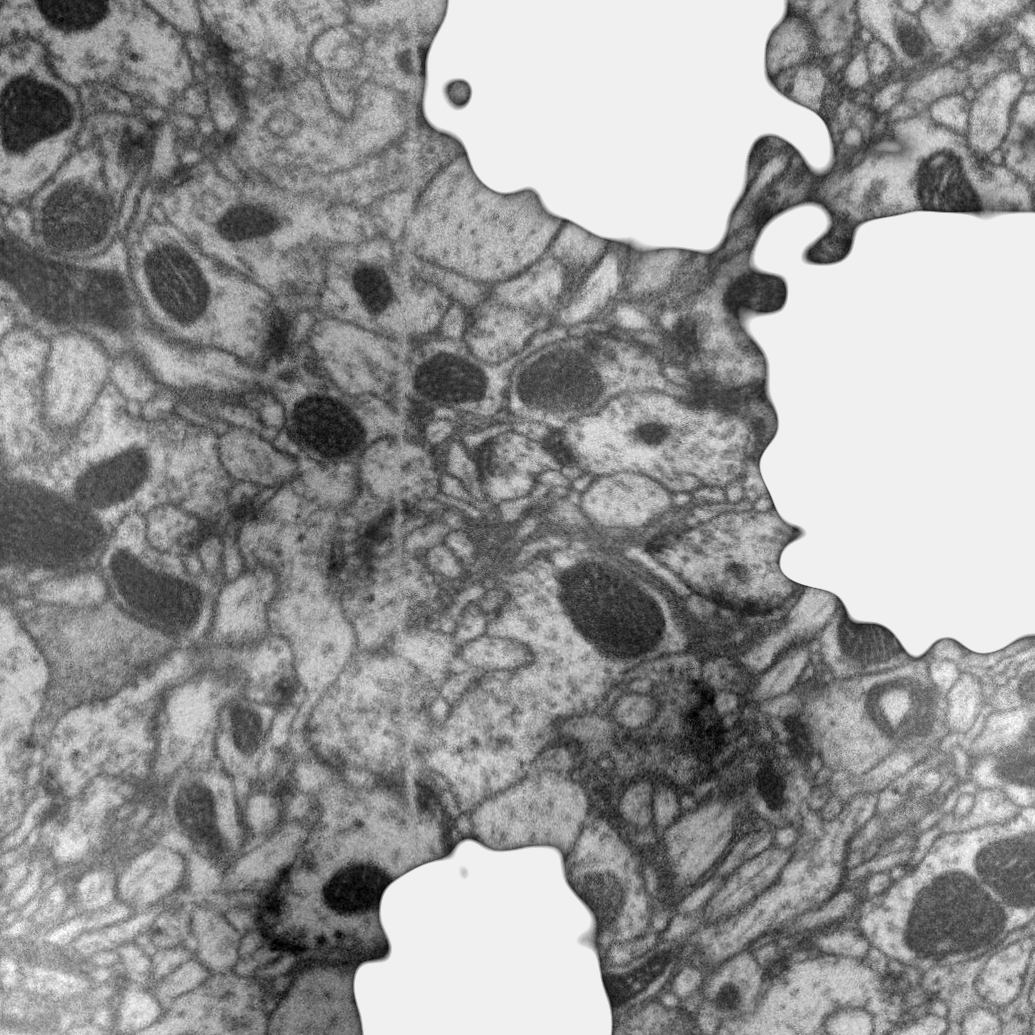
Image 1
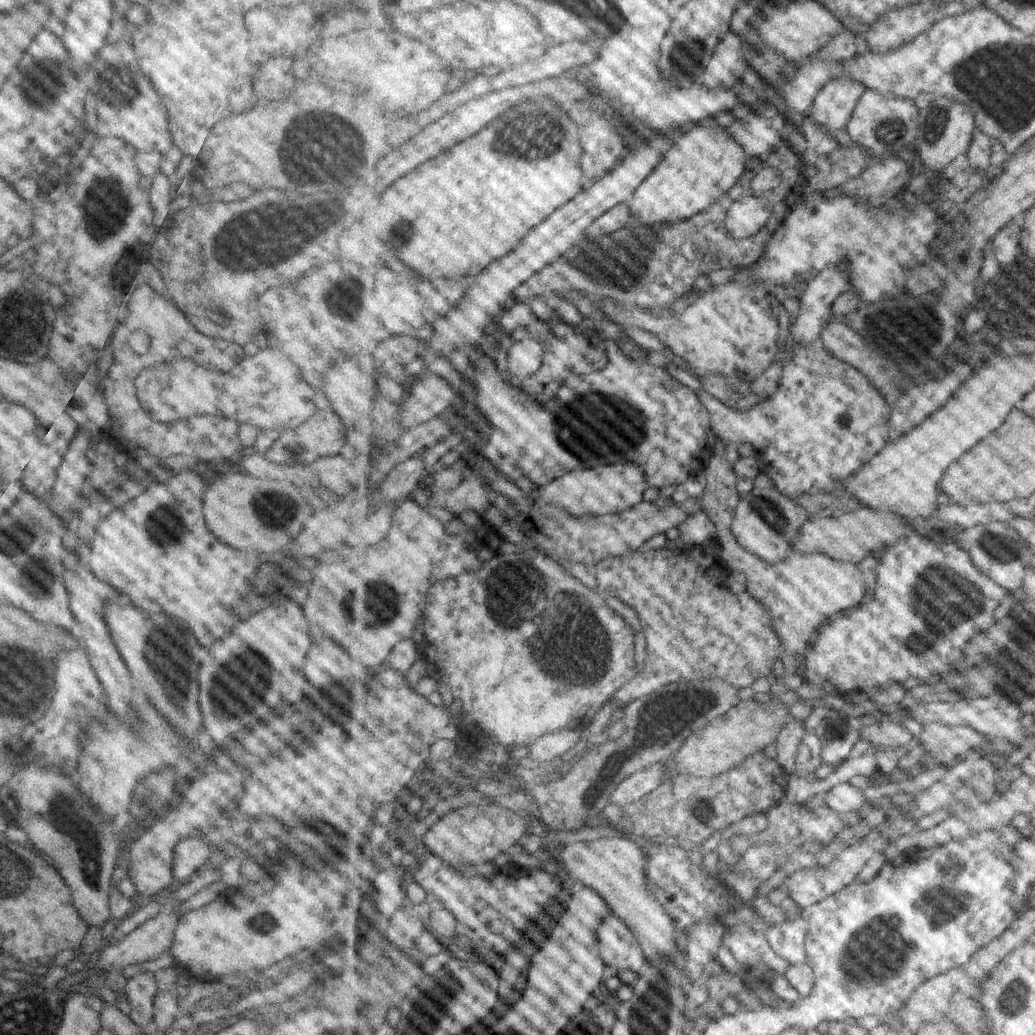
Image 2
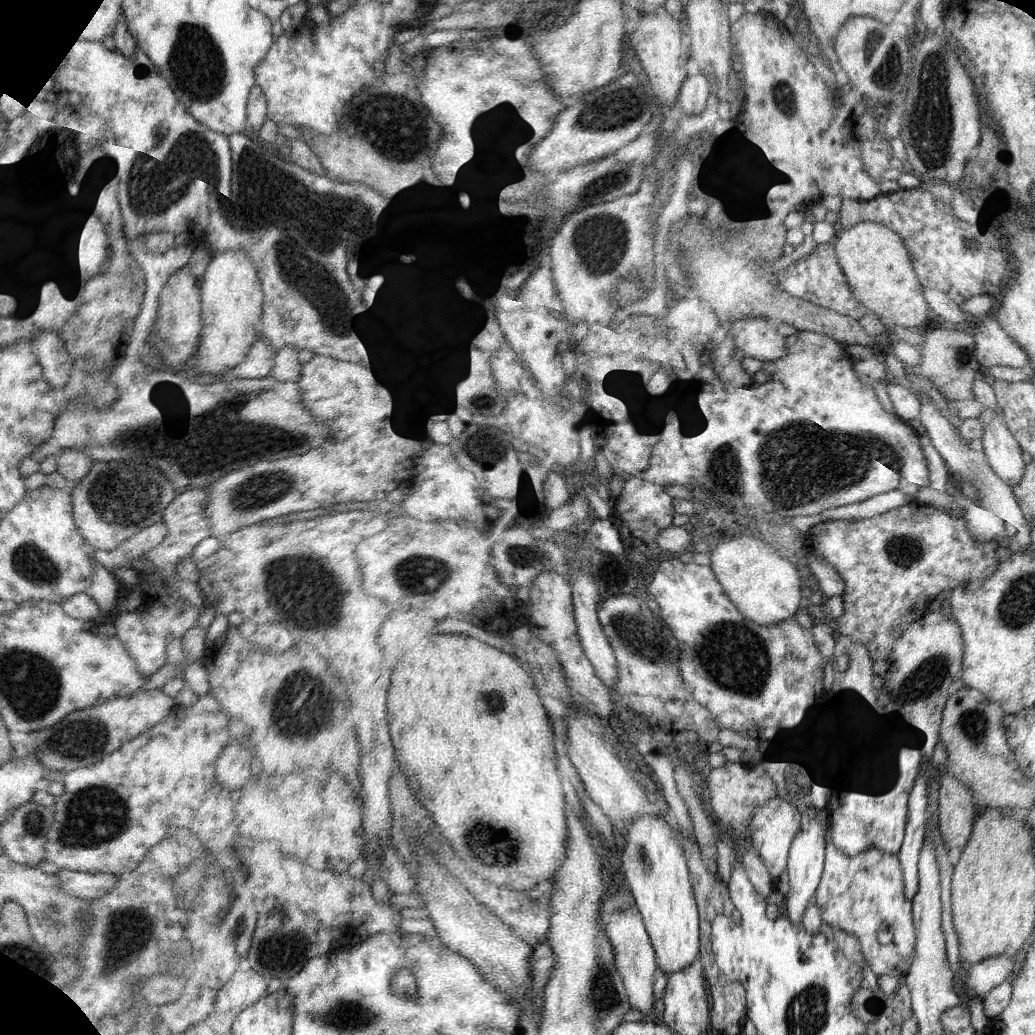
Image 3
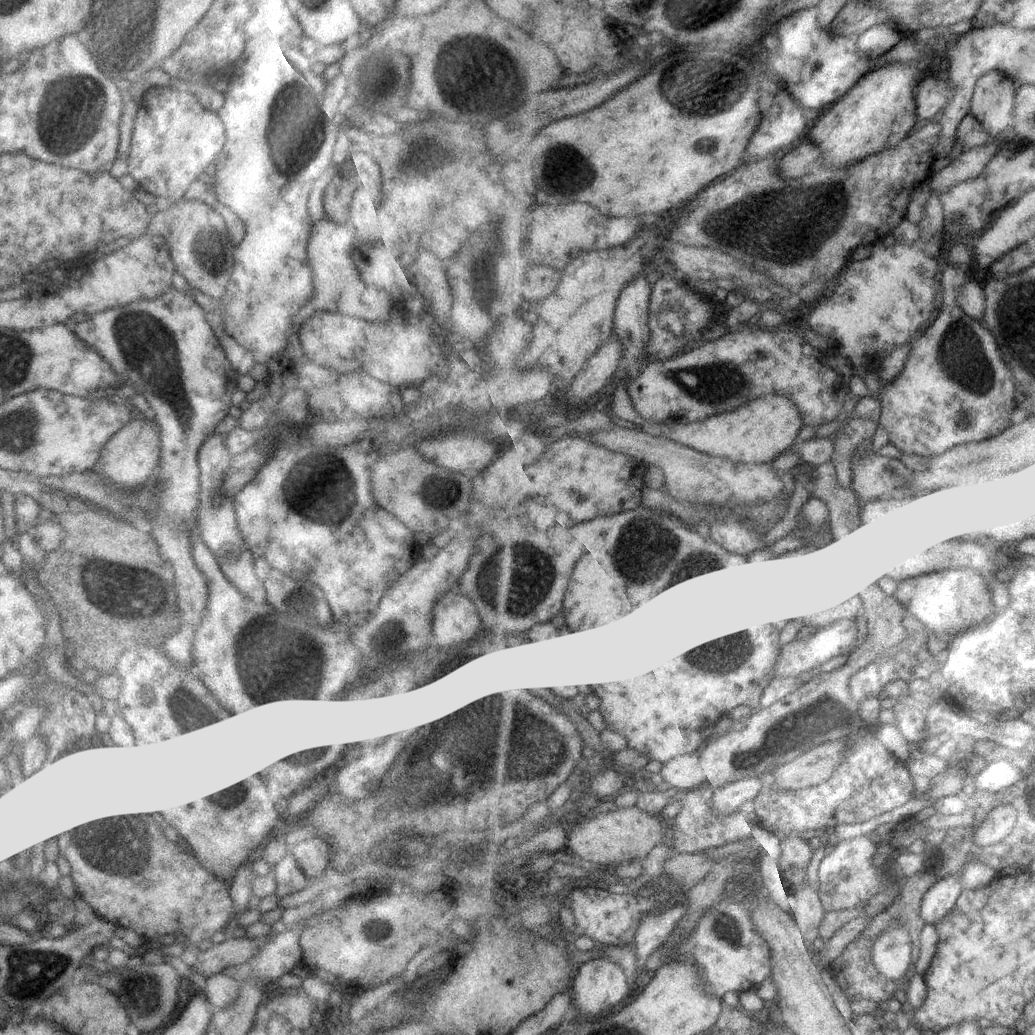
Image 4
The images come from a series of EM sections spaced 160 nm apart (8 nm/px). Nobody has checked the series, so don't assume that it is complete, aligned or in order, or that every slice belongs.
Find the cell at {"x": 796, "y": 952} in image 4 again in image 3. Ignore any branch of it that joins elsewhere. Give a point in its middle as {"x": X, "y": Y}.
{"x": 996, "y": 347}

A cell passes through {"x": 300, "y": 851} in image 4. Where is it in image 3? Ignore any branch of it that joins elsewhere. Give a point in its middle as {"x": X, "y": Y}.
{"x": 692, "y": 98}

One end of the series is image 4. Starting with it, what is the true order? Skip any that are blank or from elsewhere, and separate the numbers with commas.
4, 2, 3, 1

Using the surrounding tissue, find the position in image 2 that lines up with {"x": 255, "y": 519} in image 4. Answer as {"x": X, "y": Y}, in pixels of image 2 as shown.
{"x": 108, "y": 571}

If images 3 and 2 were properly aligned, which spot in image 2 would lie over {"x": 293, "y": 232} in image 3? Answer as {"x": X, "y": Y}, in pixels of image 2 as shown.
{"x": 17, "y": 541}

